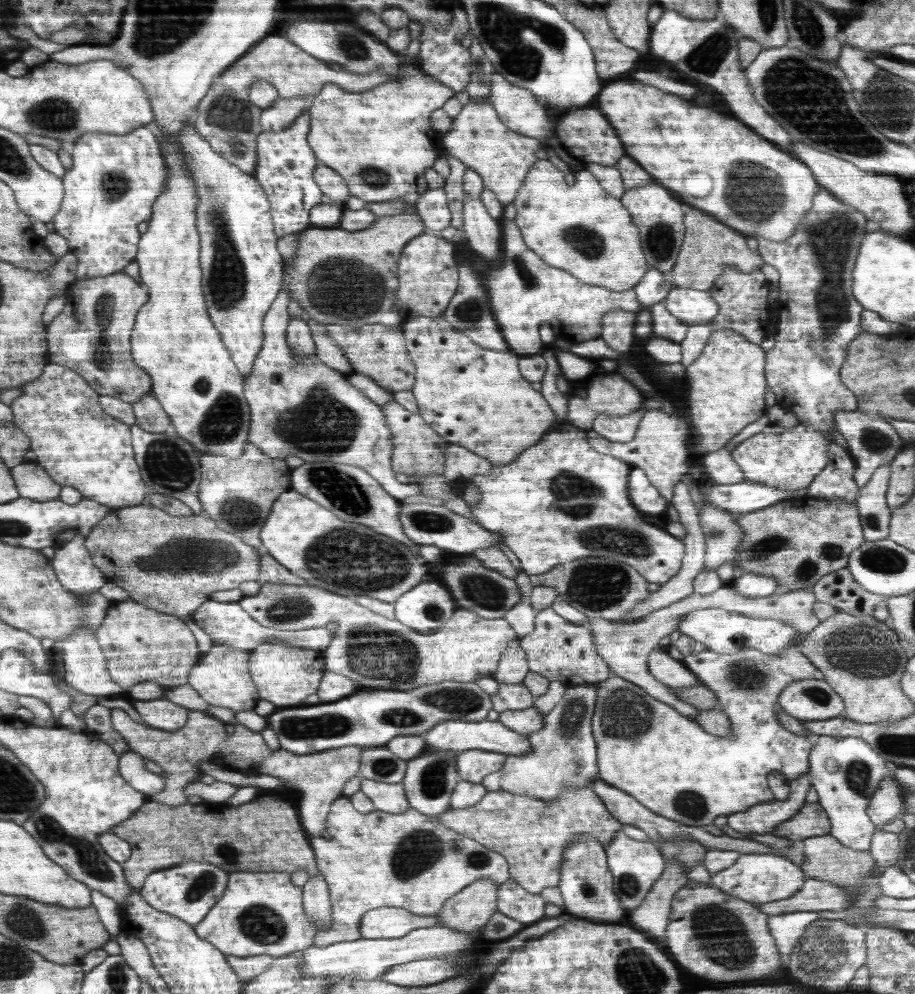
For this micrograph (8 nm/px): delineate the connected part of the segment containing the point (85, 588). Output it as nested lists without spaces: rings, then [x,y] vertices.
[[[83,536],[55,548],[52,565],[63,587],[83,596],[99,592],[107,582],[102,570],[91,559]]]

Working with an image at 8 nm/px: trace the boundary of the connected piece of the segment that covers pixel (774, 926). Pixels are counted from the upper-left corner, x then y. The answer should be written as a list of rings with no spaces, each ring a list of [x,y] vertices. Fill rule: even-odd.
[[[790,912],[780,916],[770,915],[769,931],[775,940],[779,959],[785,968],[789,964],[790,953],[800,940],[802,933],[810,924],[819,919],[820,916],[816,912]]]

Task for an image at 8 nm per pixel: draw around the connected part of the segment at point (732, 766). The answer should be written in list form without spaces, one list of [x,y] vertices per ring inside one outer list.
[[[796,647],[784,650],[780,654],[764,654],[755,648],[743,648],[734,654],[714,652],[713,650],[705,648],[702,652],[684,655],[682,662],[697,676],[697,679],[702,685],[706,685],[713,694],[717,696],[720,710],[724,711],[724,714],[729,718],[729,723],[732,727],[731,734],[724,737],[714,736],[712,733],[706,732],[696,720],[682,716],[675,708],[656,700],[637,684],[628,682],[628,680],[624,680],[616,675],[609,676],[606,680],[597,682],[596,704],[591,720],[593,735],[597,744],[598,778],[600,778],[600,780],[621,789],[622,792],[632,796],[637,802],[640,802],[642,806],[648,808],[648,810],[656,812],[658,816],[664,816],[664,818],[668,818],[669,820],[680,822],[680,824],[684,824],[684,826],[704,827],[714,824],[717,818],[722,816],[727,817],[738,812],[745,812],[754,805],[768,803],[768,800],[775,800],[767,784],[769,772],[780,772],[780,775],[789,781],[796,780],[796,778],[807,774],[809,769],[809,754],[813,743],[816,741],[810,740],[810,737],[818,736],[813,735],[806,738],[796,735],[782,727],[774,714],[774,708],[776,708],[776,704],[778,704],[779,694],[787,687],[787,684],[800,679],[823,680],[824,675],[822,671],[816,668],[816,665],[811,663],[807,656],[804,656]]]

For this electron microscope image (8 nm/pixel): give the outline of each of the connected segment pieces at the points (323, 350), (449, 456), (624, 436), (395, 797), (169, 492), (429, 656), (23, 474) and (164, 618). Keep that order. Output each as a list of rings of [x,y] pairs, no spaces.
[[[311,319],[307,323],[315,338],[315,344],[318,353],[318,361],[327,365],[328,368],[334,368],[342,374],[351,374],[352,366],[348,364],[347,356],[343,353],[343,350],[334,344],[334,340],[326,333],[324,324]]]
[[[448,444],[446,452],[446,470],[443,475],[449,481],[471,476],[484,476],[491,471],[493,464],[479,453],[472,452],[461,445]]]
[[[635,411],[626,416],[608,416],[599,414],[594,420],[591,430],[610,442],[628,443],[636,436],[642,411]]]
[[[364,778],[360,784],[360,791],[371,800],[376,810],[380,810],[380,812],[400,814],[410,809],[408,799],[405,798],[405,792],[400,783],[385,784]]]
[[[136,423],[131,426],[131,440],[148,494],[164,494],[190,506],[194,515],[204,514],[199,499],[201,465],[195,448],[173,431],[162,434],[144,432]]]
[[[264,583],[258,594],[244,596],[237,603],[251,616],[252,622],[258,622],[275,632],[320,628],[328,626],[330,622],[336,622],[338,628],[333,632],[334,640],[323,650],[324,656],[328,658],[328,672],[338,672],[370,688],[402,691],[446,680],[474,683],[480,676],[493,676],[509,642],[520,638],[506,619],[488,620],[467,608],[456,609],[455,615],[438,631],[418,632],[395,618],[389,619],[380,613],[372,612],[372,609],[355,602],[355,597],[338,596],[334,592],[326,592],[314,586]]]
[[[23,462],[10,471],[24,498],[49,501],[58,499],[62,492],[62,485],[37,462]]]
[[[134,599],[112,602],[112,608],[108,612],[102,626],[96,630],[95,635],[102,646],[103,655],[107,659],[107,669],[112,680],[123,685],[125,691],[140,683],[152,681],[164,688],[171,689],[172,686],[180,687],[188,684],[188,673],[194,664],[198,663],[198,644],[188,630],[188,626],[182,622],[182,618],[168,613],[158,612],[156,609],[148,608]]]

